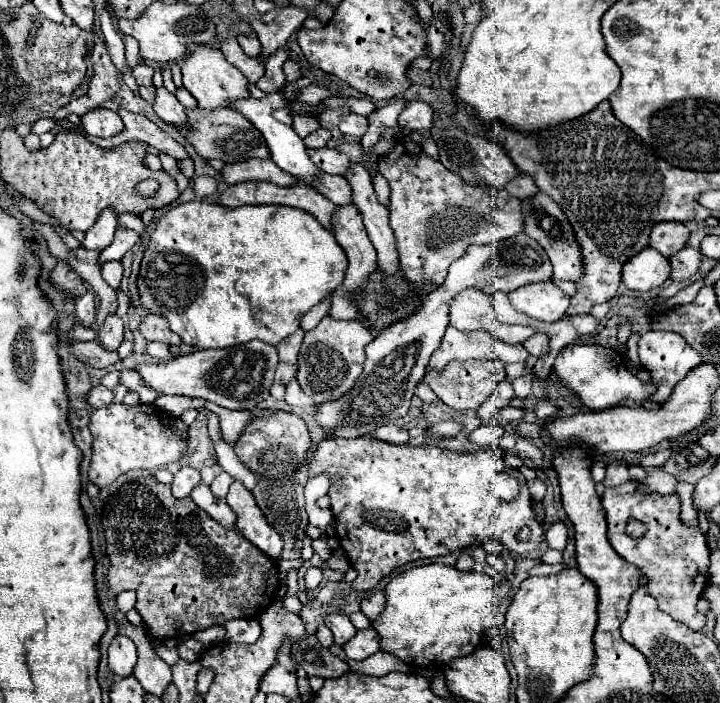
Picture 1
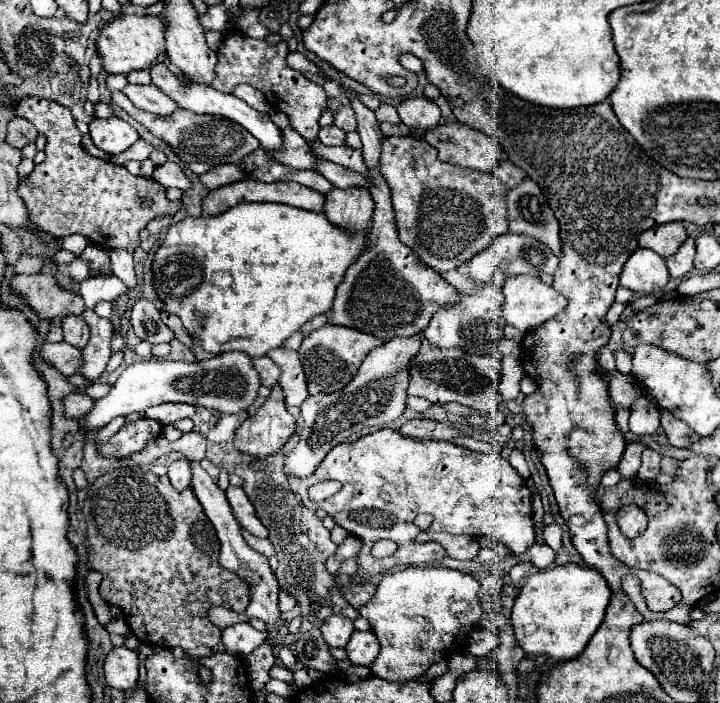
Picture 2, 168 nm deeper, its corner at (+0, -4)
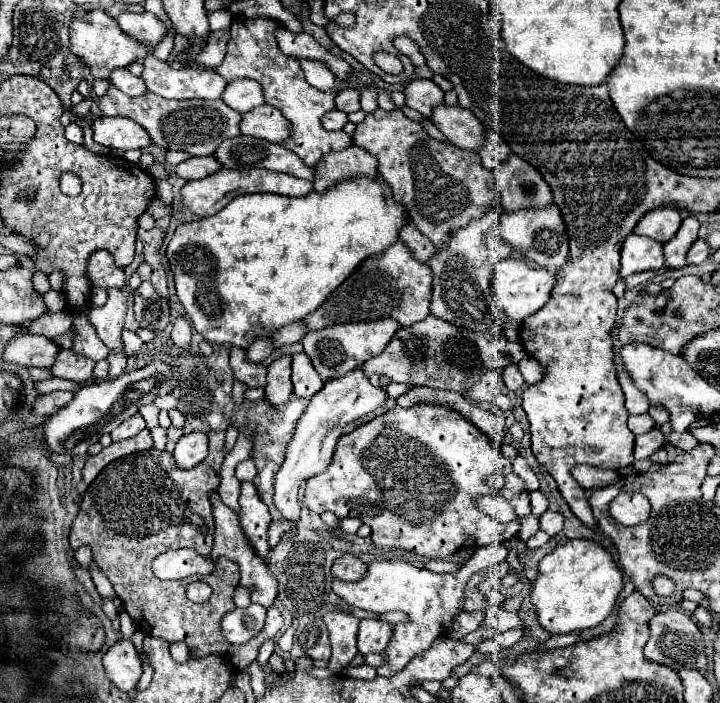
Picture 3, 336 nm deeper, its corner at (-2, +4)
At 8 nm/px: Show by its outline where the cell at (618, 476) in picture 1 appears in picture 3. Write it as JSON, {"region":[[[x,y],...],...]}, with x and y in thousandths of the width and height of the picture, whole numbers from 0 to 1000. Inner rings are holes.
{"region":[[[915,607],[904,610],[901,616],[885,619],[882,622],[882,653],[896,653],[904,650],[910,642],[924,636],[924,619],[918,616]]]}

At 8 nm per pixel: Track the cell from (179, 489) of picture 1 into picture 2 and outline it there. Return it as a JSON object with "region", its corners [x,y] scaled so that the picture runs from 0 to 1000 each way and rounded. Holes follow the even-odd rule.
{"region":[[[249,653],[243,659],[235,661],[235,681],[238,681],[238,690],[246,696],[246,698],[254,698],[263,693],[265,687],[265,667],[263,667],[263,659],[257,653]]]}

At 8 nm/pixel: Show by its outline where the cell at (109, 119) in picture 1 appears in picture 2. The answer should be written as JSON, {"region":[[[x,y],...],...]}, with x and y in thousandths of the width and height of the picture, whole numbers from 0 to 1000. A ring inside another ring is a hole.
{"region":[[[165,166],[129,169],[124,175],[124,192],[138,212],[143,212],[154,220],[163,220],[163,218],[179,212],[193,198],[190,186]]]}

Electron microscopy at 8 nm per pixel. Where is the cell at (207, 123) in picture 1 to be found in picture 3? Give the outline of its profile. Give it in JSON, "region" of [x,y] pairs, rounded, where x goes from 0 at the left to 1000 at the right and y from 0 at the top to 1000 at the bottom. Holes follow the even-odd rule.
{"region":[[[151,121],[149,132],[138,141],[138,155],[140,166],[176,166],[185,169],[188,175],[199,178],[204,189],[210,192],[210,201],[232,215],[260,215],[263,220],[276,220],[288,223],[296,220],[296,212],[315,198],[315,195],[329,195],[332,186],[332,172],[335,164],[318,149],[313,149],[307,141],[251,141],[251,144],[238,144],[218,138],[215,132],[199,135],[199,138],[179,138],[168,132],[163,124]]]}

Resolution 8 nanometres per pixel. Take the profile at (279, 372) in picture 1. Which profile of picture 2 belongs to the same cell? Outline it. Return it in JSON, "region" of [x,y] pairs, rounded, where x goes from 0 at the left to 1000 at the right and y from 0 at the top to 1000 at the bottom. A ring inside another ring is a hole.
{"region":[[[371,505],[354,511],[354,525],[360,525],[360,536],[363,536],[363,545],[365,545],[365,548],[382,550],[382,548],[388,545],[390,525],[388,525]]]}

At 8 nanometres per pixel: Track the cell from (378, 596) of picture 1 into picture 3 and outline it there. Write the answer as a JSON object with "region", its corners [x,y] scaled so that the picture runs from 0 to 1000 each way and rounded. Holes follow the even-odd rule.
{"region":[[[476,787],[463,801],[463,818],[474,826],[499,826],[507,818],[507,809],[510,804],[488,787]]]}

